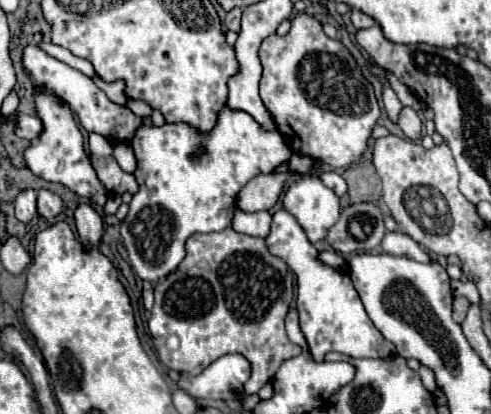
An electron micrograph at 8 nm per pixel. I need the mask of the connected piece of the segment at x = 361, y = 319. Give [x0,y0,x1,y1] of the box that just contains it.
[267,209,395,361]

